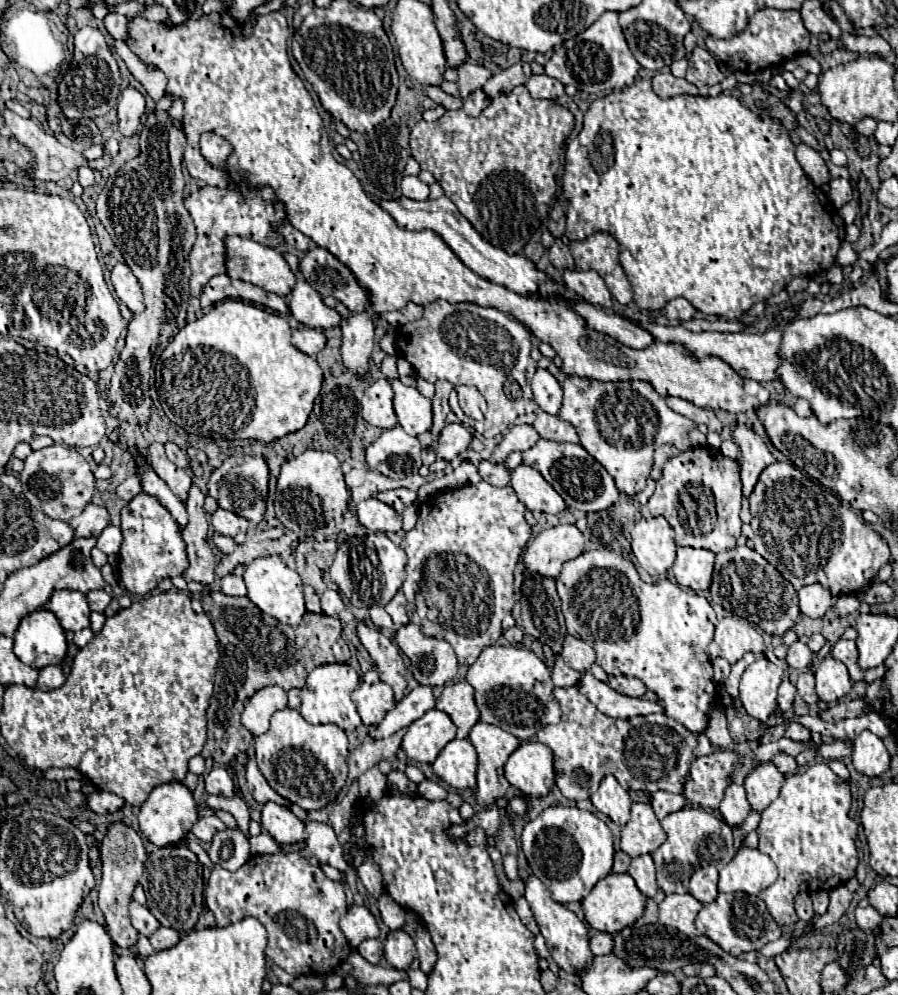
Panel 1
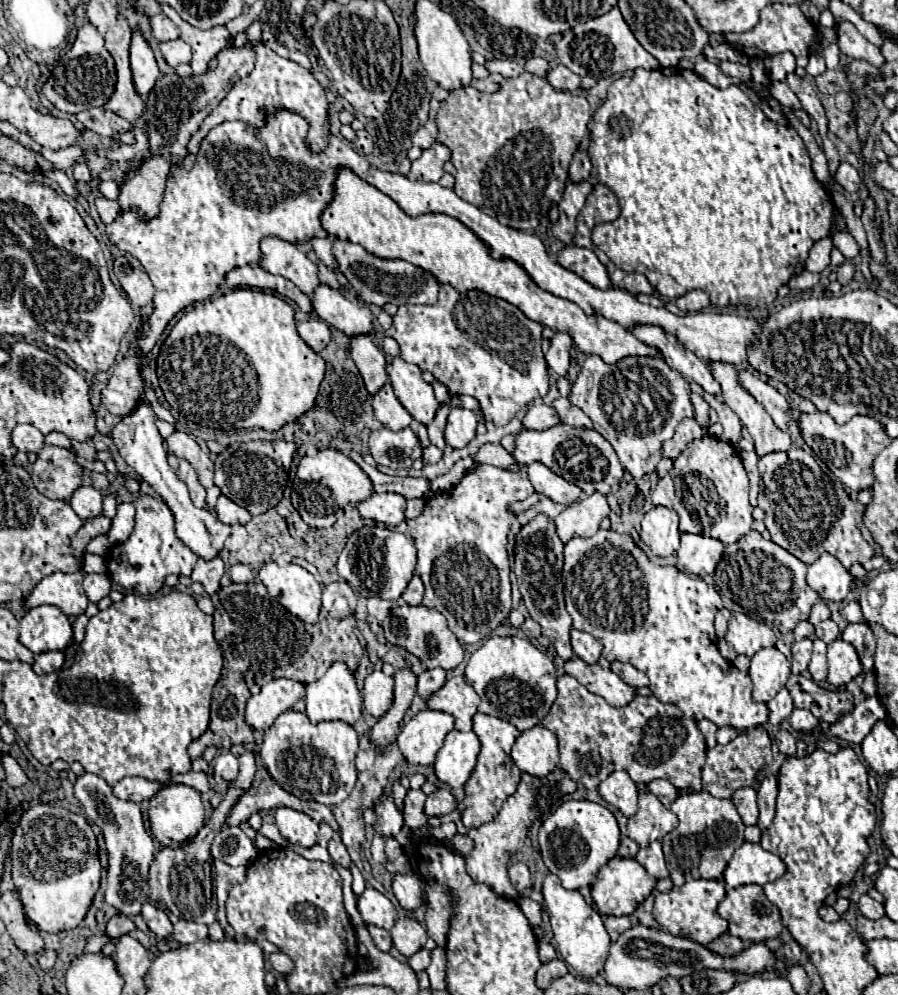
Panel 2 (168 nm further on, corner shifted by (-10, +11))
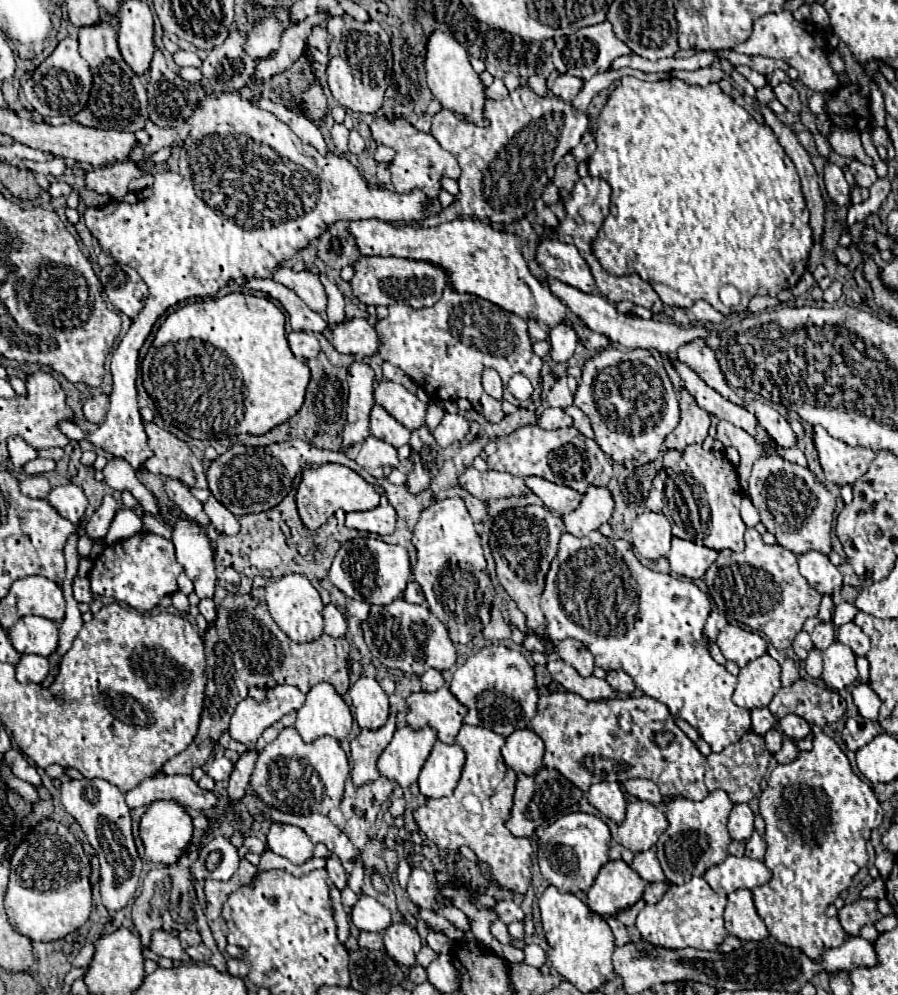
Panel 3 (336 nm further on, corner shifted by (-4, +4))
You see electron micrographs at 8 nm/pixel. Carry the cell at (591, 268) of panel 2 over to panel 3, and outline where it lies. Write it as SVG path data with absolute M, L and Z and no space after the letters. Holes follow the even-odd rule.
M544 239L538 245L536 261L540 267L544 267L548 277L568 283L584 293L596 291L596 283L590 273L590 267L580 257L580 253L574 245L560 243L558 239Z

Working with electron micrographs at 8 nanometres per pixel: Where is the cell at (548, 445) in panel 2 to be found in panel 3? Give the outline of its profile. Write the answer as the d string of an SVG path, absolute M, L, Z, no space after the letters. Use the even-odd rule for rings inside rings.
M526 425L506 437L498 437L498 451L488 457L488 467L518 477L542 477L556 485L566 485L578 493L586 493L590 485L606 487L612 477L612 463L594 439L584 437L574 427L542 431L538 425Z

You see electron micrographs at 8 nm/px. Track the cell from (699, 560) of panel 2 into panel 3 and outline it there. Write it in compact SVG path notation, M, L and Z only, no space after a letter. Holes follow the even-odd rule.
M672 537L672 549L668 553L670 573L688 577L692 581L702 579L706 569L716 561L716 557L718 553L710 547Z

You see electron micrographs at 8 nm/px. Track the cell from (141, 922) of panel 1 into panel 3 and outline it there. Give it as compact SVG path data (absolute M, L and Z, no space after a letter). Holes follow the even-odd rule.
M158 929L152 933L152 943L150 943L150 949L160 955L160 957L168 957L172 961L188 961L190 957L184 953L178 937L174 937L172 933L164 931L164 929Z

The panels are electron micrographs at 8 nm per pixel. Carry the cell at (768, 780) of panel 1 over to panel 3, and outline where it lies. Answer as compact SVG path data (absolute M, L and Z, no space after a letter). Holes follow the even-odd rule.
M756 815L754 819L754 833L746 843L746 855L752 859L762 859L766 851L766 839L764 839L764 819L762 815Z

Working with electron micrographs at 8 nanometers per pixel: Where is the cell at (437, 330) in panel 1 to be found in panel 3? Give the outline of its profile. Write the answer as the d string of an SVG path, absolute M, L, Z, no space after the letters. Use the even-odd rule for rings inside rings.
M446 287L442 299L428 309L394 305L388 307L388 311L390 315L376 323L376 331L380 337L380 357L400 367L432 399L456 401L464 397L478 413L484 415L488 423L500 423L506 415L502 411L502 401L486 395L480 381L484 367L494 367L504 383L504 401L518 407L526 405L508 391L508 381L516 373L522 373L534 387L530 403L540 401L542 359L532 351L528 325L522 317L506 313L486 299L460 295L450 287Z

